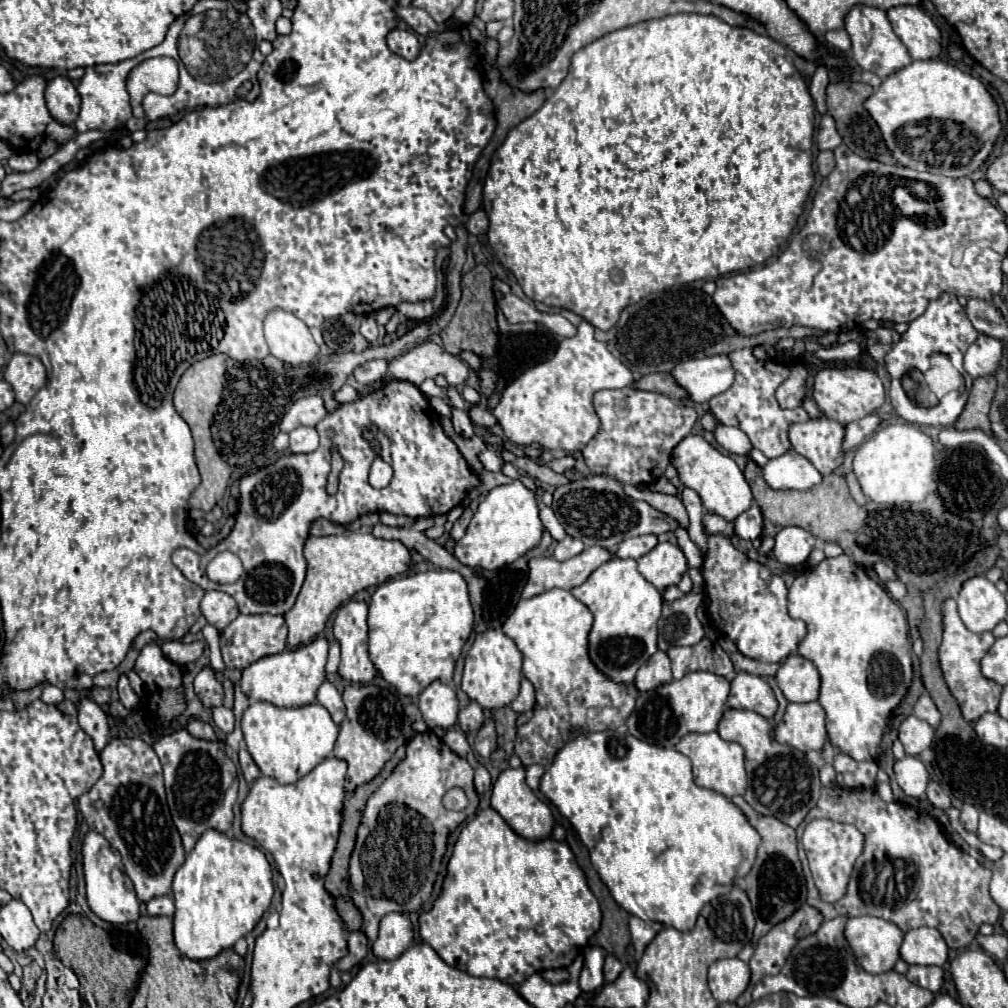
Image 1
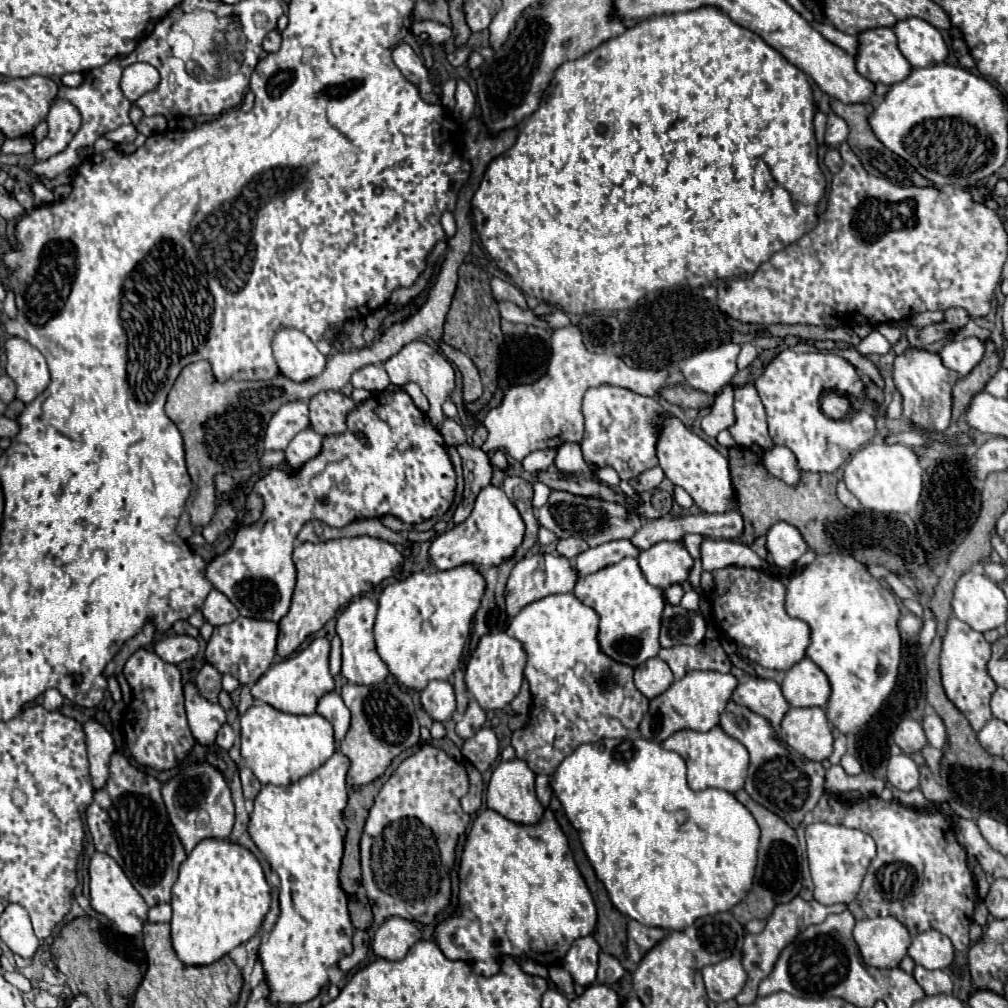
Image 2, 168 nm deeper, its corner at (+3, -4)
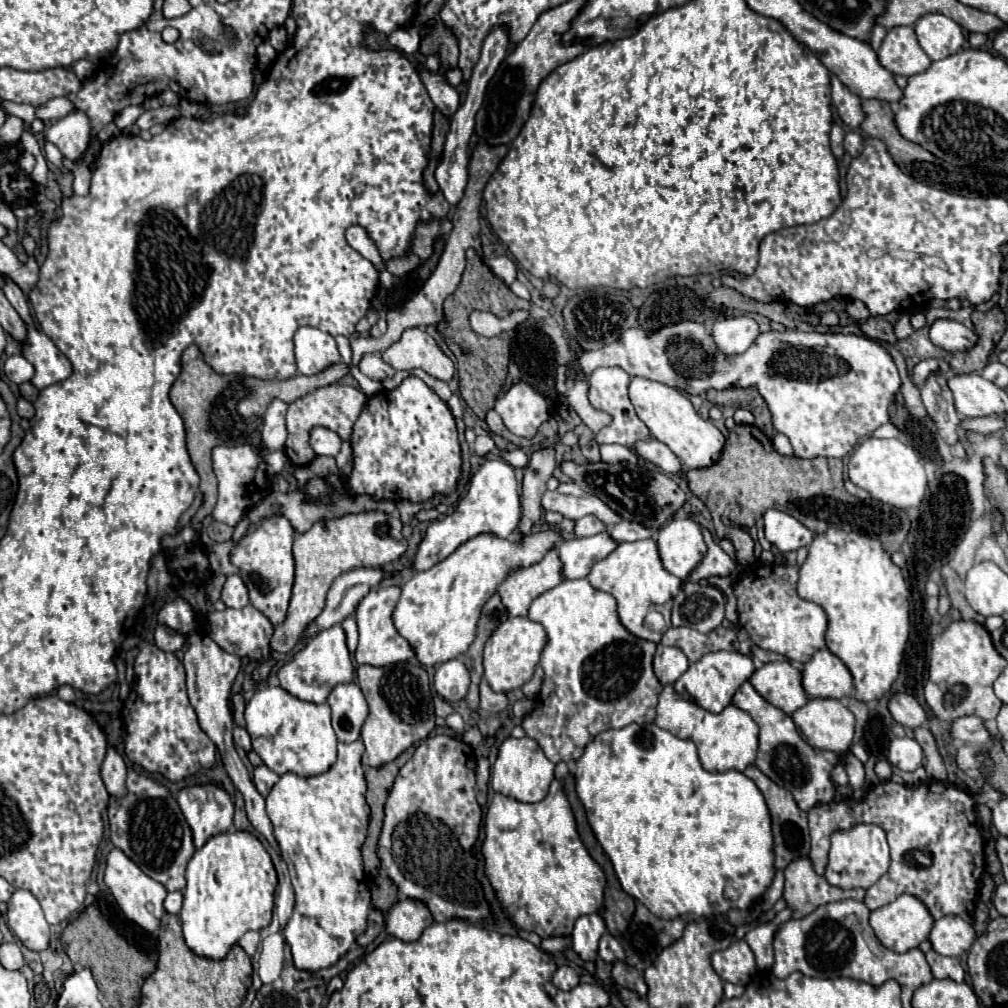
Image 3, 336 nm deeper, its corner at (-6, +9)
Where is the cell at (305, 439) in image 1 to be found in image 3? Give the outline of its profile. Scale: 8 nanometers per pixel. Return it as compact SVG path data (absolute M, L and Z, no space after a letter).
M315 427L309 443L317 455L327 455L327 457L335 457L341 449L339 435L331 429L325 429L325 427Z

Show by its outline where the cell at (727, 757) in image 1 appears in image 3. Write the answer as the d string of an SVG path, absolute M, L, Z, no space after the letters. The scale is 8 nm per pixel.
M673 685L663 687L657 703L657 715L655 715L655 725L661 729L673 733L679 739L693 739L699 751L701 765L707 771L745 771L745 767L755 763L755 753L757 753L757 735L759 727L755 727L755 721L751 715L745 711L739 711L735 705L727 705L721 713L711 713L703 707L699 707L695 701L683 699Z

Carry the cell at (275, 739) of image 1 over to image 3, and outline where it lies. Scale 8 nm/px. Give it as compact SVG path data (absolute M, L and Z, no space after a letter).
M263 687L257 689L247 703L245 721L251 735L253 751L277 775L321 775L337 759L337 737L331 727L331 709L327 703L315 705L301 701L287 693L283 687Z

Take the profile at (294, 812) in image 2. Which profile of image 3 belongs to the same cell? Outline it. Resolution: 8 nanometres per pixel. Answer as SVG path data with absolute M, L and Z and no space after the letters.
M361 741L339 743L339 757L331 769L315 777L299 777L295 773L285 773L279 783L271 789L267 797L267 815L275 827L275 837L279 841L283 861L291 859L295 867L295 911L285 927L285 939L291 945L293 963L297 969L319 971L335 965L355 943L367 927L367 913L371 905L371 891L365 883L361 845L367 837L369 827L369 807L365 801L365 773L361 765L361 755L365 747Z

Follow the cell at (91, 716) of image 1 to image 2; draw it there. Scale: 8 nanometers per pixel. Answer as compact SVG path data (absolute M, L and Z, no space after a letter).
M88 720L84 724L84 734L86 734L92 784L94 788L102 788L108 778L108 760L114 752L114 740L110 732L96 720Z

